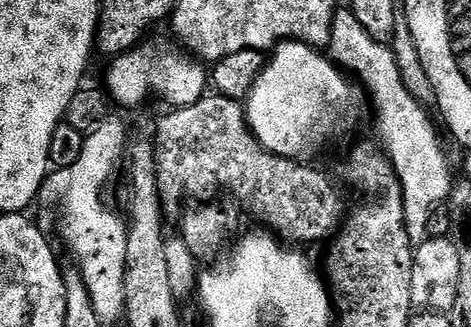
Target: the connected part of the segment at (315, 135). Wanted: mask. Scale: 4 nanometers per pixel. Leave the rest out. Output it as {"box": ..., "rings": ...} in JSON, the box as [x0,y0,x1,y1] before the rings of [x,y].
{"box":[246,41,366,157],"rings":[[[289,41],[281,43],[271,52],[272,60],[263,64],[262,70],[252,81],[252,89],[246,96],[246,118],[256,142],[272,155],[276,147],[312,147],[312,157],[319,156],[324,146],[335,135],[344,135],[356,127],[360,114],[366,107],[366,99],[356,92],[357,84],[329,58],[306,43]]]}

